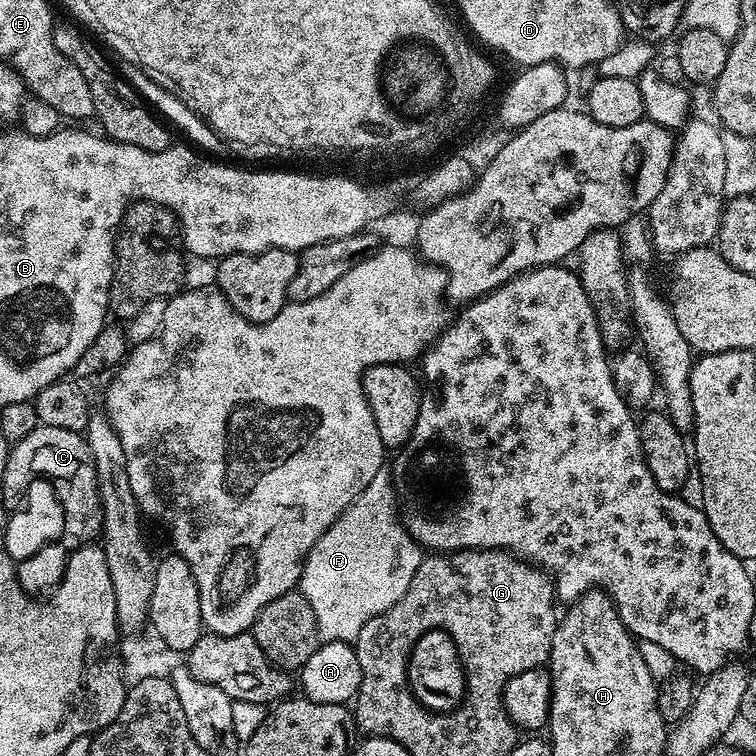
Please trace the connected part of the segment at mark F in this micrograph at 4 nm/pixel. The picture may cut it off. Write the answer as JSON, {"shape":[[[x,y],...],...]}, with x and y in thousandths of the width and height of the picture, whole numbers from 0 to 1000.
{"shape":[[[504,622],[495,627],[495,632],[489,632],[489,643],[484,643],[476,657],[435,696],[431,706],[421,712],[402,739],[394,782],[405,791],[405,796],[410,796],[410,807],[415,807],[425,848],[468,849],[489,817],[516,807],[516,802],[521,802],[521,796],[526,796],[537,780],[542,780],[542,770],[548,770],[548,759],[561,738],[557,721],[550,718],[526,681],[526,657],[519,626]]]}

